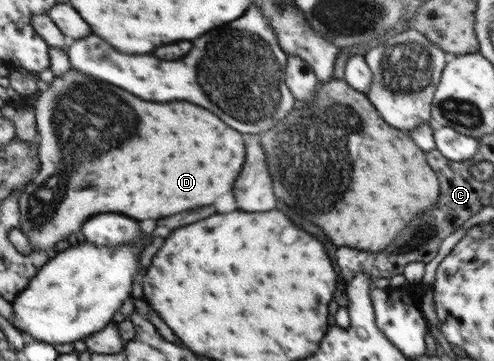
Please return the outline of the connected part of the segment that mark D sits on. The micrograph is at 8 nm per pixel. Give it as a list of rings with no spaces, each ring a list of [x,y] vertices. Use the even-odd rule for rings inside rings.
[[[73,67],[63,76],[55,76],[44,87],[34,109],[40,135],[41,167],[19,199],[19,229],[23,230],[35,250],[54,255],[55,244],[69,239],[71,232],[81,230],[87,217],[95,213],[111,211],[133,219],[159,219],[193,207],[211,205],[217,197],[231,191],[243,167],[243,135],[199,105],[187,101],[143,101],[117,85],[87,77]],[[95,169],[105,183],[95,179],[95,187],[91,187],[91,175]]]

